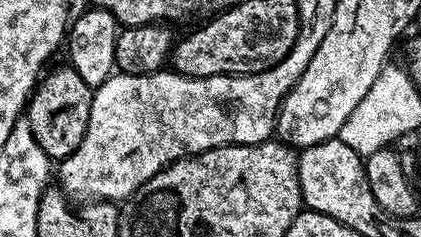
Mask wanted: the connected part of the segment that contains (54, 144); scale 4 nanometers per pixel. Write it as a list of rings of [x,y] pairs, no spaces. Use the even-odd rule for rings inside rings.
[[[62,65],[51,71],[40,80],[39,86],[34,90],[27,104],[27,118],[31,133],[35,133],[35,141],[39,141],[39,149],[43,149],[50,160],[60,161],[79,149],[79,143],[87,133],[94,88],[89,87],[87,81],[83,81],[83,77],[79,77],[79,73],[75,73],[71,66]]]

